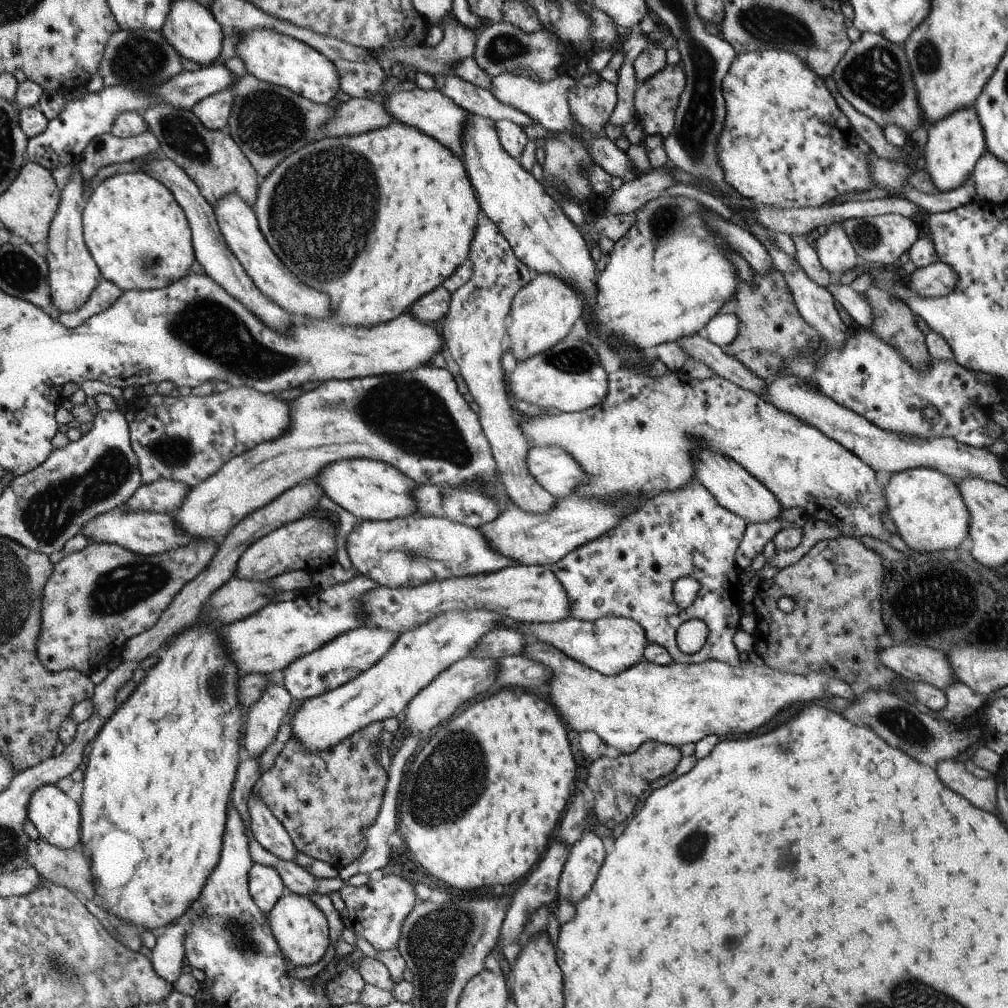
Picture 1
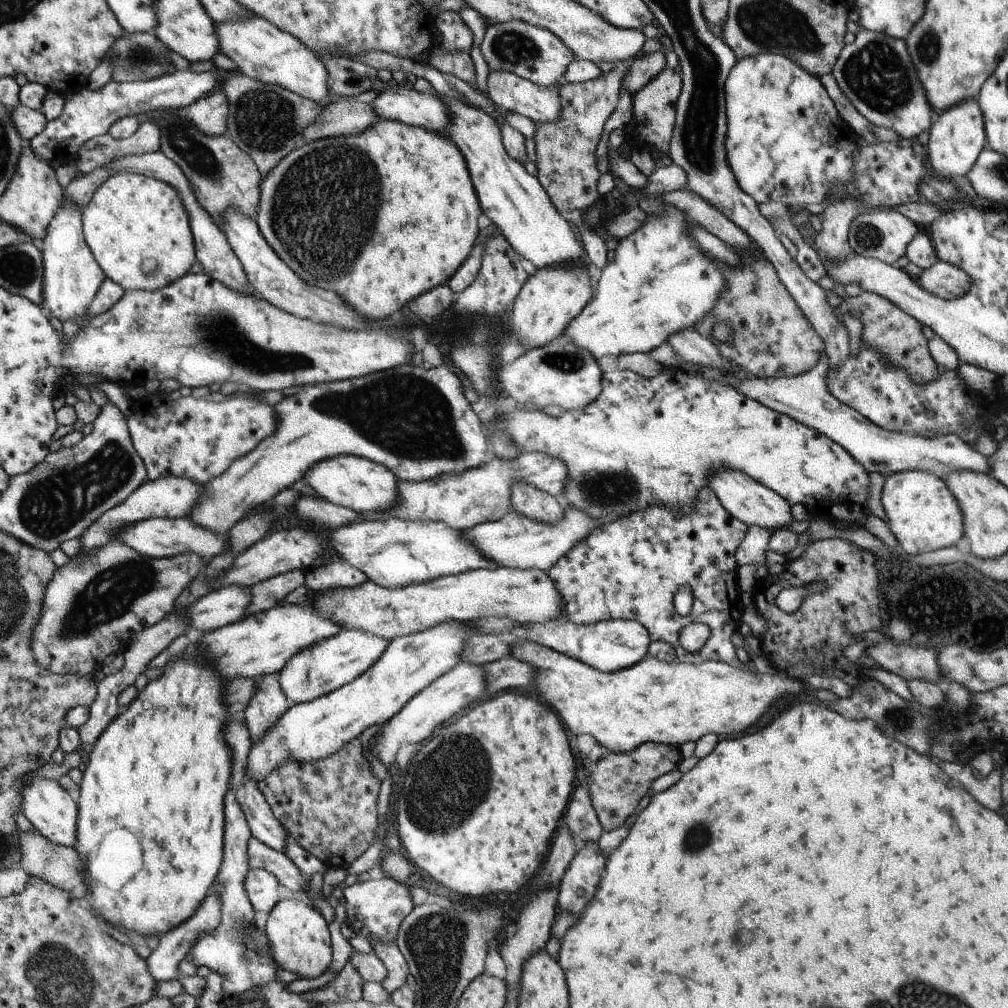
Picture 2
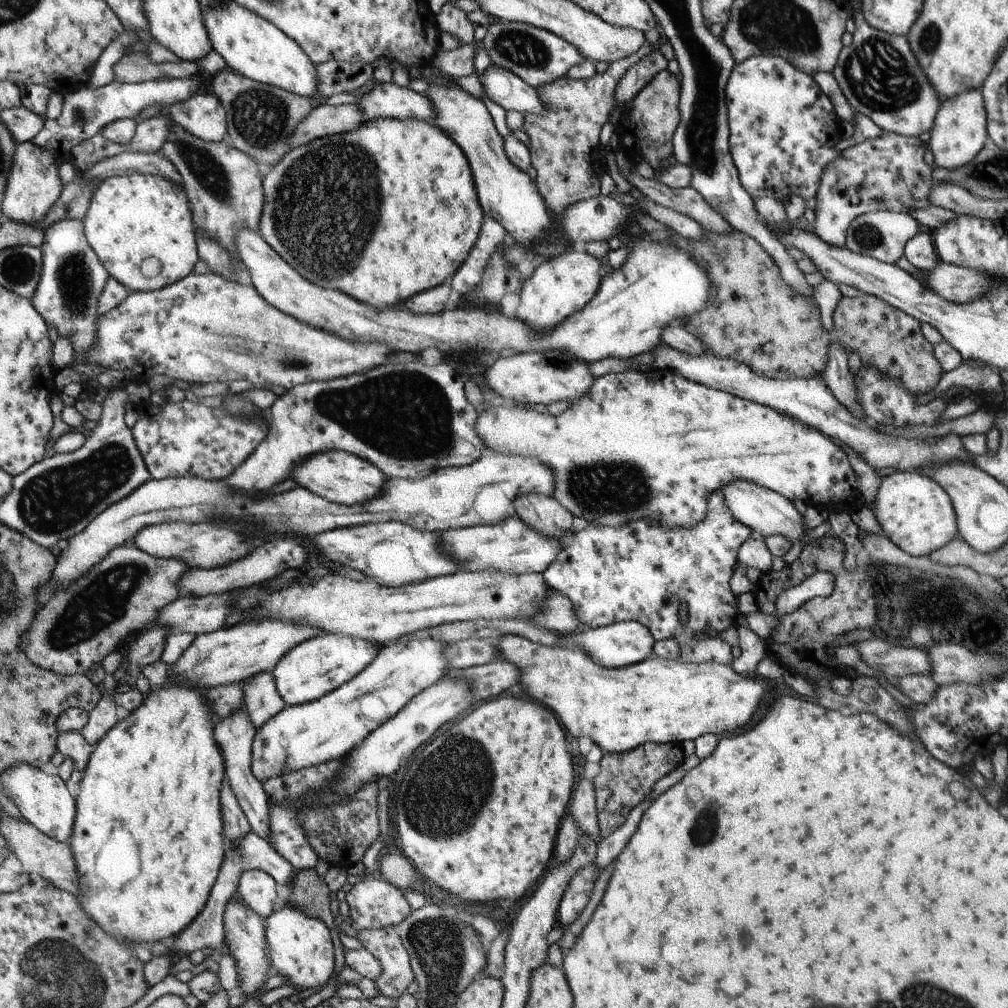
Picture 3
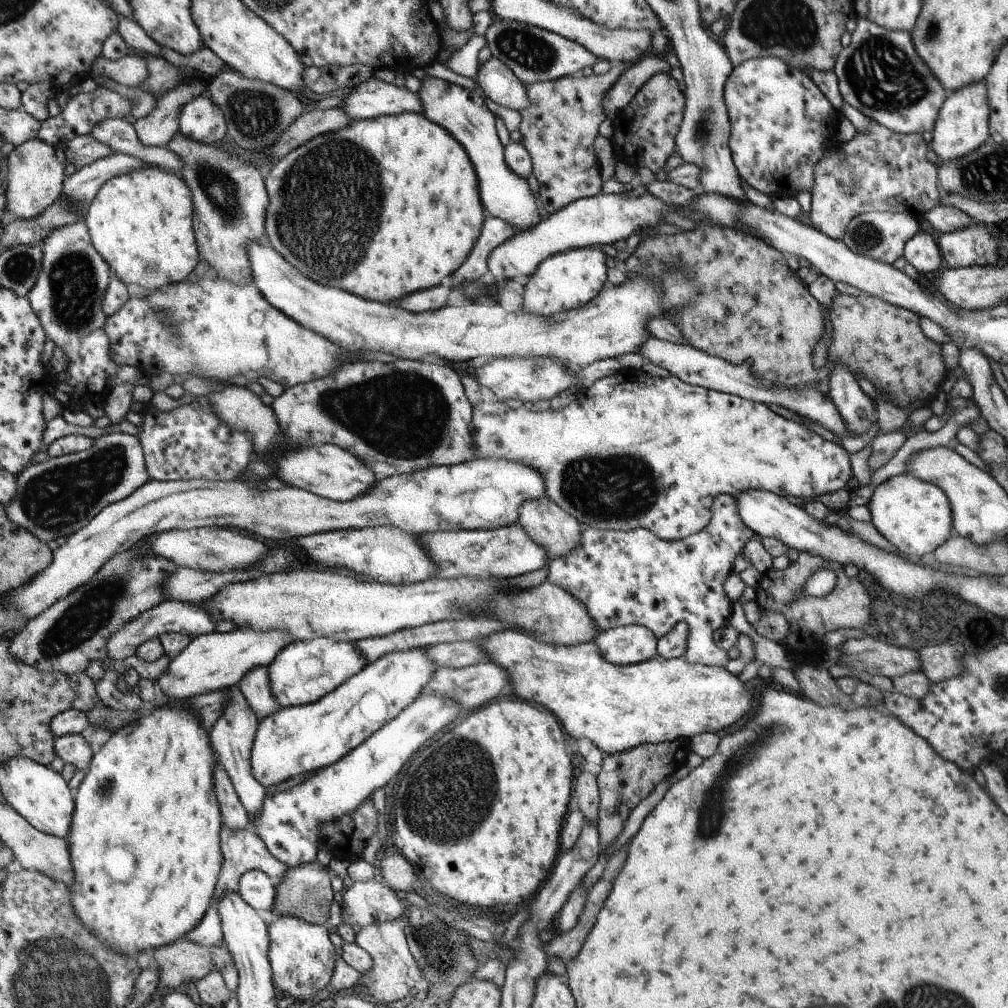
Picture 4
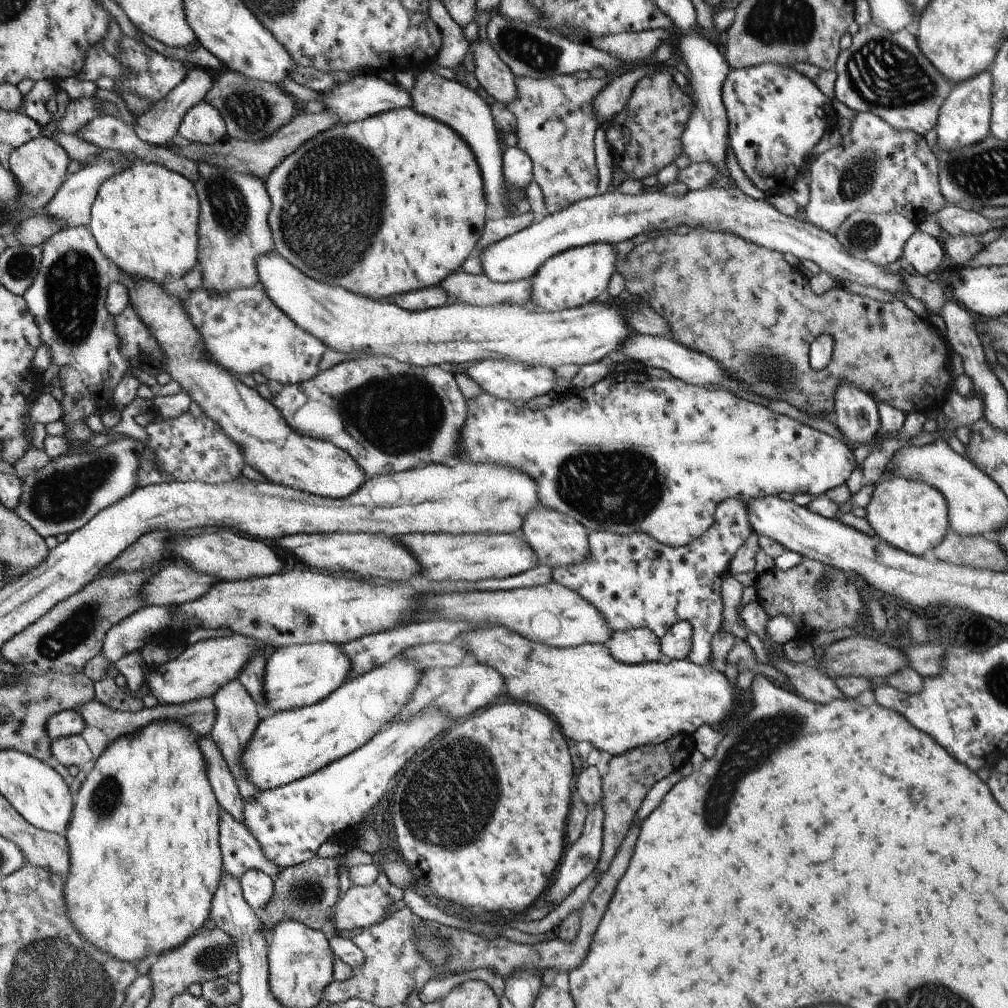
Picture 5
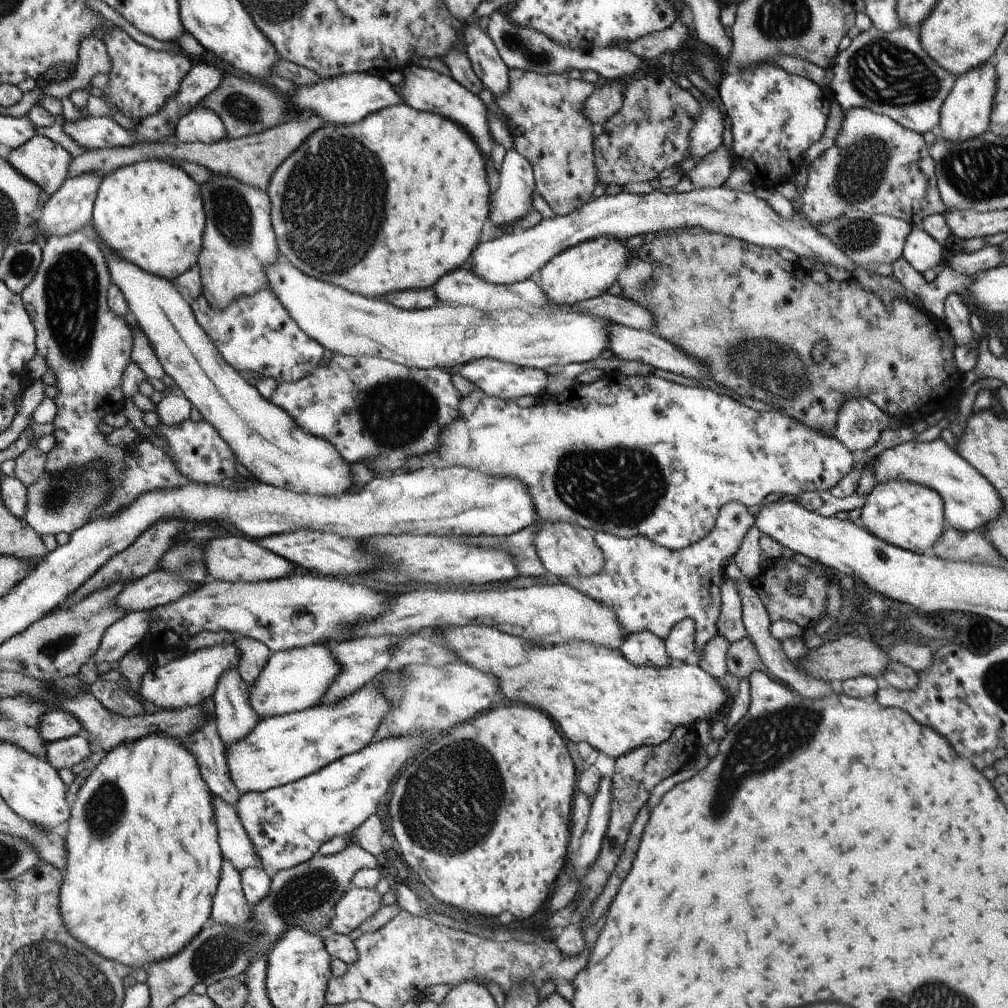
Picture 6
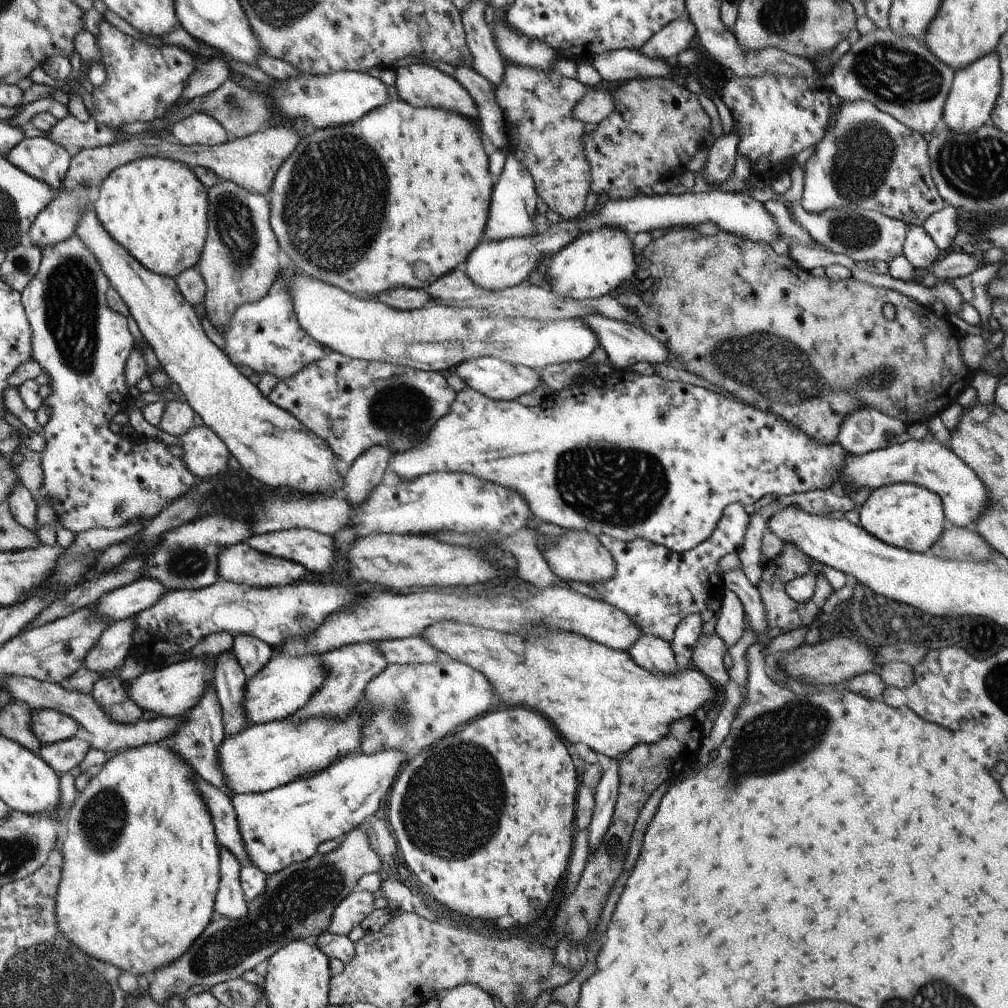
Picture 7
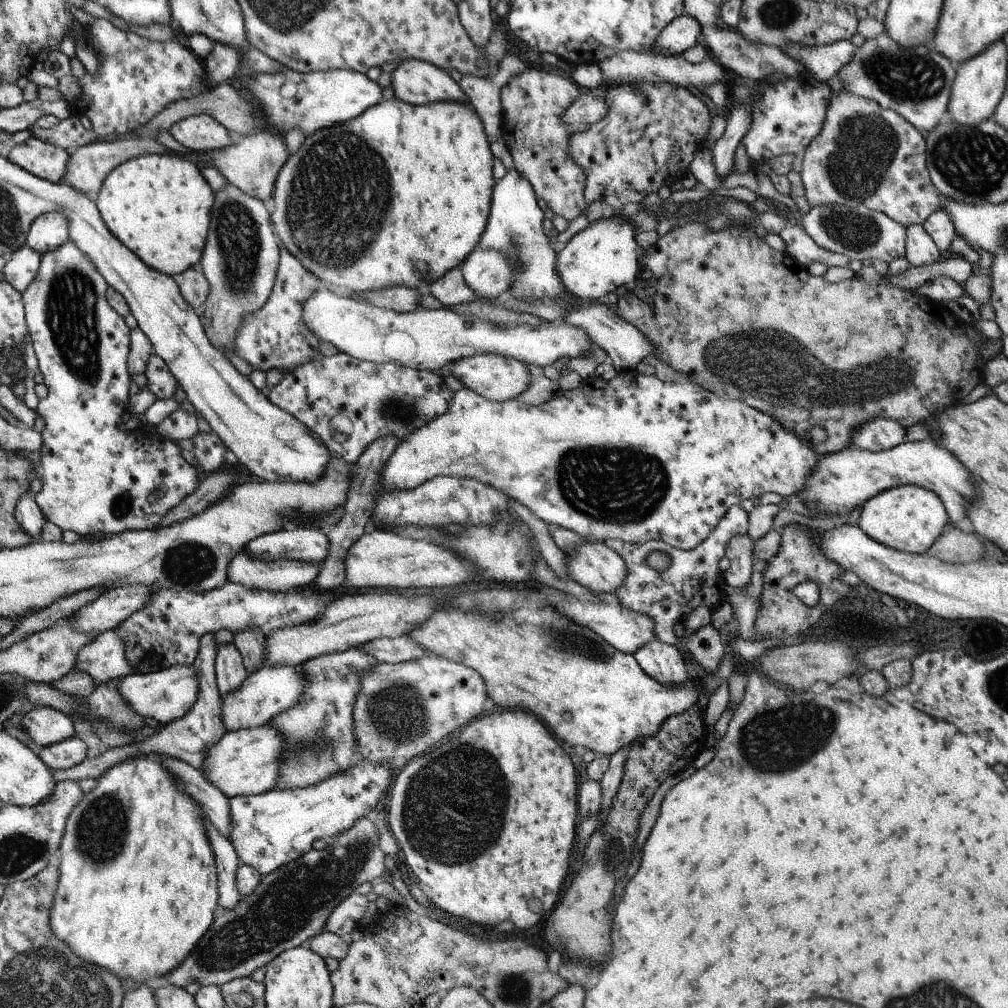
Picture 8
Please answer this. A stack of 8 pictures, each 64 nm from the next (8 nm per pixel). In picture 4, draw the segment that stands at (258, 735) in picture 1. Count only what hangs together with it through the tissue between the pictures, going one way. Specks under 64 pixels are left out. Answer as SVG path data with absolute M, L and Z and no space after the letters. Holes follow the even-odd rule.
M256 666L250 673L244 674L243 680L238 682L244 698L250 702L258 721L278 711L281 706L272 694L270 671L266 666Z

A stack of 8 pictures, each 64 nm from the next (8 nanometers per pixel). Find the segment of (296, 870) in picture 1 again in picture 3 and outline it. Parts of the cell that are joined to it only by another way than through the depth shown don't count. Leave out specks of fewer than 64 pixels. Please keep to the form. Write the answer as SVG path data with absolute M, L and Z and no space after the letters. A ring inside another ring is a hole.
M248 832L246 838L242 838L236 846L226 845L226 857L223 860L223 866L219 870L219 878L216 881L214 888L211 890L211 898L207 902L206 908L200 913L200 916L196 918L194 922L182 934L178 937L170 939L172 940L172 954L162 954L162 956L152 957L150 962L144 966L144 978L146 978L146 984L148 988L152 988L156 984L162 982L168 974L170 974L170 968L172 968L172 958L174 956L186 956L194 952L194 950L202 950L202 948L212 948L214 950L221 950L222 944L225 941L224 927L223 927L223 914L224 908L226 908L226 902L236 895L238 891L239 878L243 872L249 870L261 870L267 871L275 881L284 886L290 886L292 880L294 880L294 874L296 871L292 868L292 864L288 860L284 860L272 846L270 846L264 838L260 838L256 832Z

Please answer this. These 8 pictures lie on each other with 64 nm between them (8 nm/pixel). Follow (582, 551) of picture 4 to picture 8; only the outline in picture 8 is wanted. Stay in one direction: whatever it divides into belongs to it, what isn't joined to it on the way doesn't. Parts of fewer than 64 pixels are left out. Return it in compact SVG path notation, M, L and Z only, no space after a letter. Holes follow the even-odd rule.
M739 505L731 506L720 519L716 528L692 550L680 550L662 541L648 541L640 544L625 543L622 540L607 538L603 540L624 558L626 564L626 578L622 586L616 588L614 596L619 604L628 610L648 614L654 620L654 634L656 639L669 645L677 645L677 636L674 626L687 617L695 608L708 606L713 612L722 602L731 598L730 591L725 582L722 571L719 569L720 561L726 557L729 542L734 536L742 536L749 527L749 514ZM650 552L662 552L670 556L670 564L666 570L656 570L648 564Z

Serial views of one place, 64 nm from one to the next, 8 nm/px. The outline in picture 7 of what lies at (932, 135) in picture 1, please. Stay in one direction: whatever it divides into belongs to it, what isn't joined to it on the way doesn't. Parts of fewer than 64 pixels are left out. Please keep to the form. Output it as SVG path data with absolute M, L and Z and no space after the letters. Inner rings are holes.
M996 50L972 62L970 66L956 70L944 103L943 118L947 128L956 130L958 134L970 134L976 132L980 126L991 124L991 114L1002 90L1000 84L1002 84L1002 70L1000 70L1000 54Z

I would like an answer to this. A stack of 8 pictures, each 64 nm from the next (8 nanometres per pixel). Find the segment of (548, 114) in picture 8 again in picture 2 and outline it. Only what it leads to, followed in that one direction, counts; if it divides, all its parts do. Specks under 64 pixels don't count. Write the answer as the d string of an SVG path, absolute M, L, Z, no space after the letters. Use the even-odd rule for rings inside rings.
M647 38L634 58L616 61L613 69L603 73L600 78L580 83L565 82L561 79L558 82L558 94L562 102L560 120L552 124L534 122L537 177L548 198L566 222L570 222L570 212L574 209L588 208L599 200L598 179L604 170L600 160L602 133L604 124L618 104L621 82L626 72L638 56L656 51L664 52L665 49L658 38Z

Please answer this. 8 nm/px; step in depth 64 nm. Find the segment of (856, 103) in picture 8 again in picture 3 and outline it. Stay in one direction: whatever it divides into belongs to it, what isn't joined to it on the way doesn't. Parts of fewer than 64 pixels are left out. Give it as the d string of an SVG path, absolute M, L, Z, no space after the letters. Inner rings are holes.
M882 130L882 134L875 138L865 139L860 144L847 147L840 152L840 156L830 162L822 176L816 190L814 205L814 233L830 246L845 246L847 230L854 218L872 211L892 211L897 213L911 213L932 205L930 197L932 188L936 184L932 176L932 168L924 161L926 144L918 136L908 137Z

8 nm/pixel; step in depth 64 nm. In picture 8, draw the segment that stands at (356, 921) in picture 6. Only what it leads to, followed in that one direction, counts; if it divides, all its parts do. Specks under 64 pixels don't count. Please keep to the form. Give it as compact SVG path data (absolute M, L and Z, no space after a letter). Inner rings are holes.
M352 893L331 914L326 930L341 937L352 934L352 930L357 928L357 922L364 918L368 903L366 895Z

